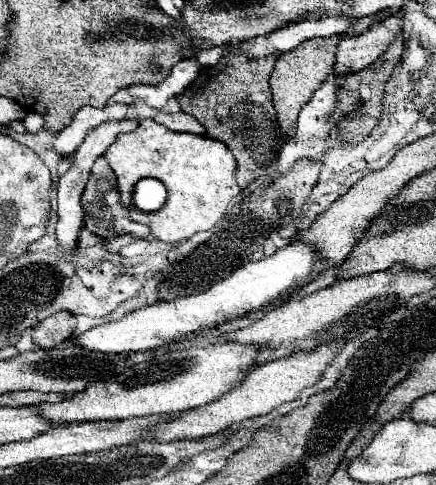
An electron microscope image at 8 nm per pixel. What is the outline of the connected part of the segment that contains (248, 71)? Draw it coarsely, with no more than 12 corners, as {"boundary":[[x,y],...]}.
{"boundary":[[237,49],[175,99],[225,143],[247,187],[283,139],[269,75],[279,53]]}

